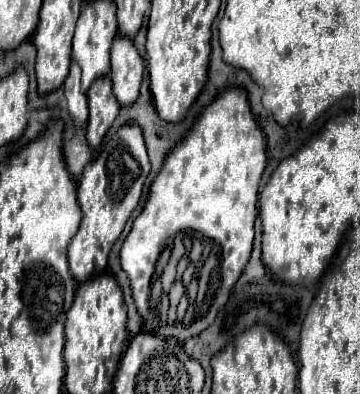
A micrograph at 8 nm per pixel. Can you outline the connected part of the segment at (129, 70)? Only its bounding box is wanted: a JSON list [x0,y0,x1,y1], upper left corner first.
[112,35,144,107]

